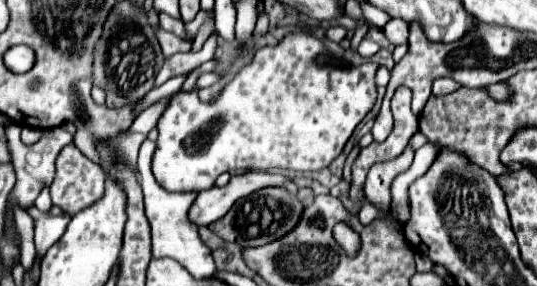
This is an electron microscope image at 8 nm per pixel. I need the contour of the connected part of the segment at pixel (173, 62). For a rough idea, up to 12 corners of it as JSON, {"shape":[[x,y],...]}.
{"shape":[[215,36],[199,52],[165,58],[155,86],[191,74],[217,50]]}

